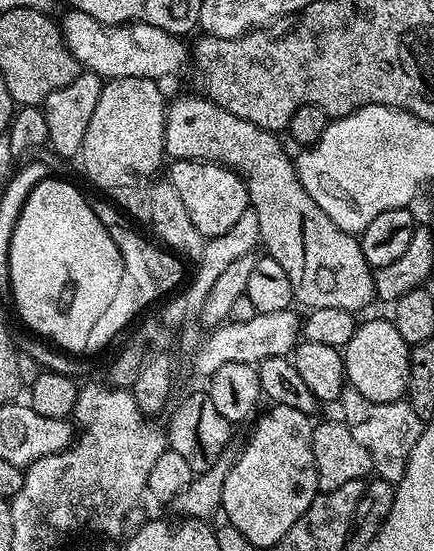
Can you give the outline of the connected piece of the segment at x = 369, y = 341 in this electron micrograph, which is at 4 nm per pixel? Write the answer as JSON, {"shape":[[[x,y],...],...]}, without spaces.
{"shape":[[[391,320],[357,324],[350,343],[342,350],[347,384],[366,395],[370,403],[394,403],[401,400],[408,391],[409,348],[402,335],[398,335],[398,327],[394,327]]]}

